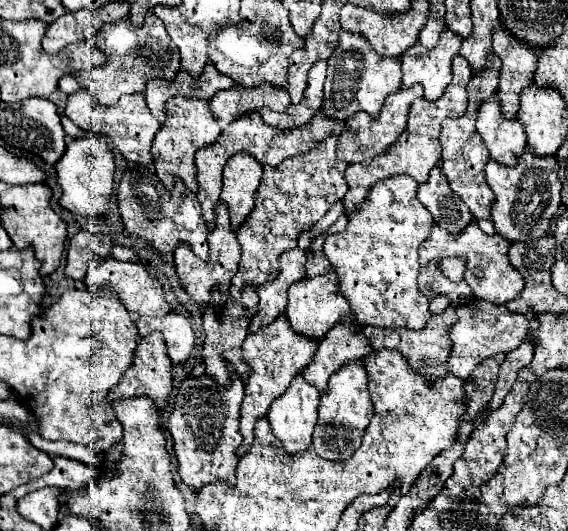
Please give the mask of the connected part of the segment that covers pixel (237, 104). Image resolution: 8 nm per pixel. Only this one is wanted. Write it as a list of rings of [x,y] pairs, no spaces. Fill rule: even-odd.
[[[264,84],[264,88],[234,86],[228,92],[216,92],[216,96],[210,100],[210,110],[222,130],[230,122],[248,112],[258,112],[264,106],[272,108],[274,112],[284,112],[290,106],[290,96],[286,90],[268,88],[268,84]]]

